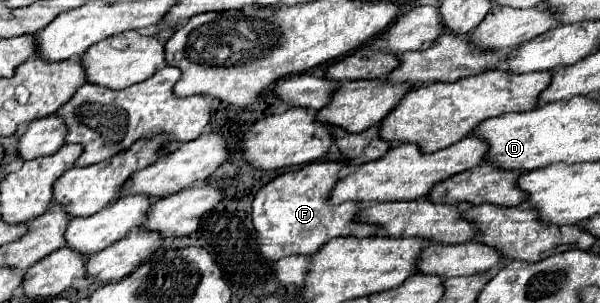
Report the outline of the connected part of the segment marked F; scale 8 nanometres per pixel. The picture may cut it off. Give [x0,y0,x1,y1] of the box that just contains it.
[252,162,376,262]

